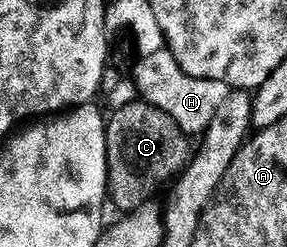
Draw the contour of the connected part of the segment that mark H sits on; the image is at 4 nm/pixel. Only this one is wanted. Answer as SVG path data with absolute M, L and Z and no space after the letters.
M168 48L144 55L140 61L141 63L131 73L131 79L137 86L138 95L155 108L167 112L167 116L175 120L182 134L186 136L204 135L215 118L215 112L223 104L223 100L229 98L231 87L219 80L199 80L195 76L187 76L187 72L179 68Z

